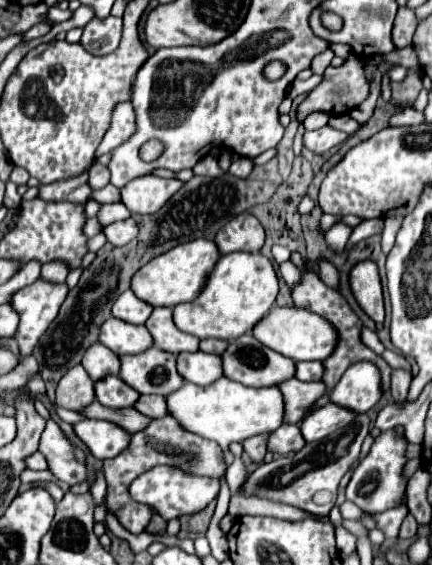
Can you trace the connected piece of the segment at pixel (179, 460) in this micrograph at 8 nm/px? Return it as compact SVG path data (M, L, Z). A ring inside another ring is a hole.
M170 415L152 419L146 425L146 429L142 429L138 433L132 433L130 445L118 457L104 461L104 475L106 475L106 481L108 481L106 505L116 515L120 525L126 531L130 531L132 535L140 535L148 527L154 511L152 511L150 505L134 501L128 495L128 487L138 475L146 473L148 469L152 469L156 465L178 467L178 469L182 469L182 471L186 471L190 475L200 475L200 477L216 477L218 479L218 477L226 475L224 451L216 441L202 439L202 437L198 437L194 433L186 433L184 429L180 429L180 425Z

